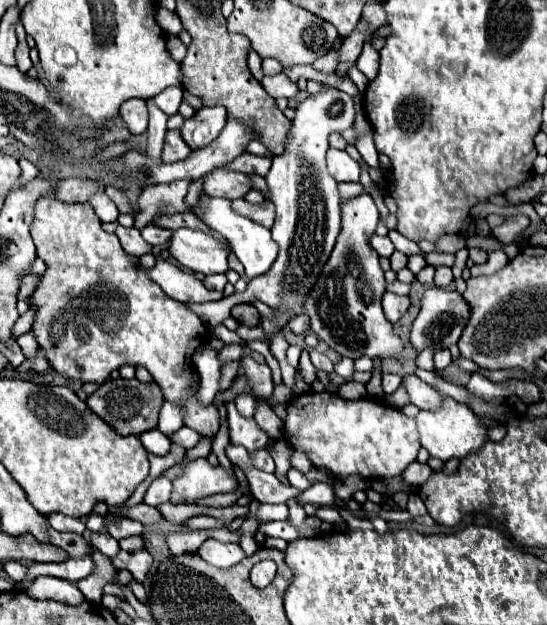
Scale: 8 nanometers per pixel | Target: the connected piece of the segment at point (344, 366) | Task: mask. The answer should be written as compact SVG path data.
M343 357L337 365L335 365L335 373L339 375L339 377L343 377L343 379L351 379L353 377L353 359L349 359L349 357Z

